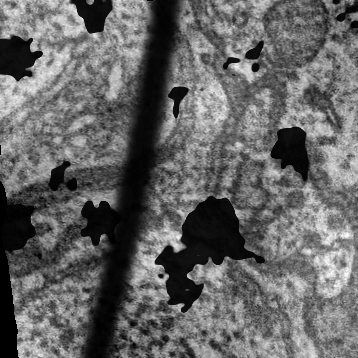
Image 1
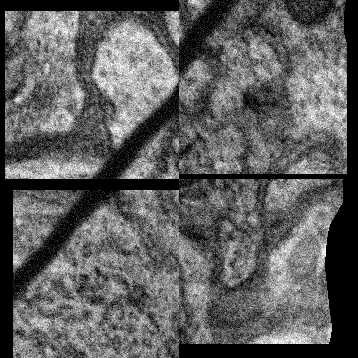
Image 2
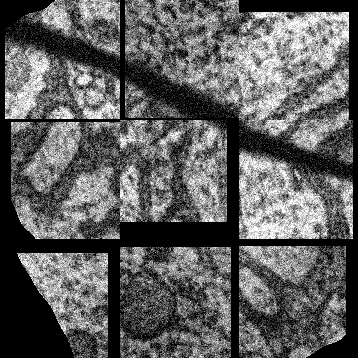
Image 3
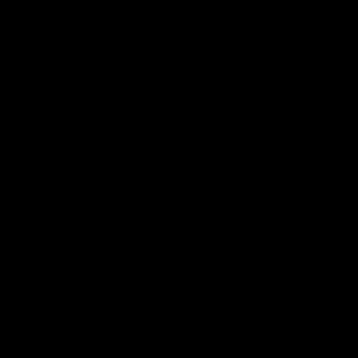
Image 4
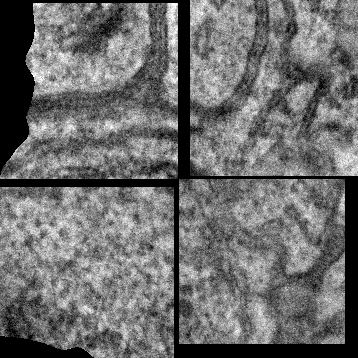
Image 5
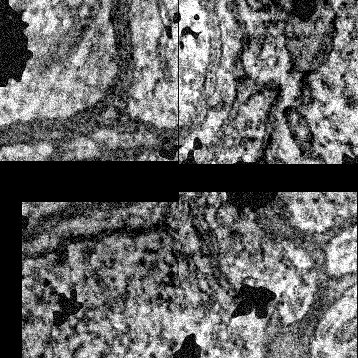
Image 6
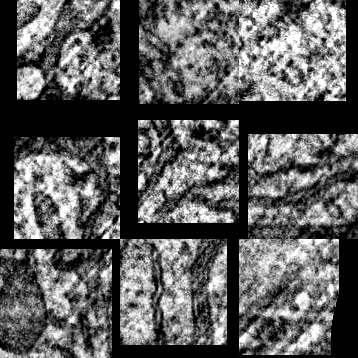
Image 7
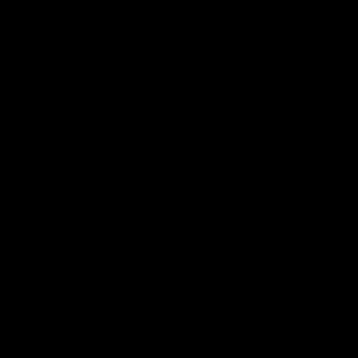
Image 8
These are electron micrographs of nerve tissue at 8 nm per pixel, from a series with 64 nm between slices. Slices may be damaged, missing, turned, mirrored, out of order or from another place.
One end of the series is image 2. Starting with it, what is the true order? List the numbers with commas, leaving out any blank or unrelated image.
2, 3, 1, 5, 6, 7

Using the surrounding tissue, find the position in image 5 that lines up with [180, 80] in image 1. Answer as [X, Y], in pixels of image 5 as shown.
[251, 43]

